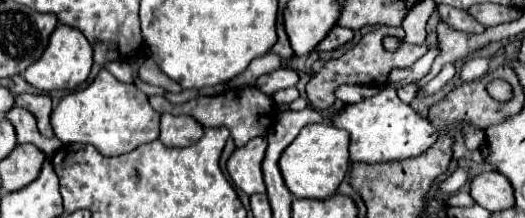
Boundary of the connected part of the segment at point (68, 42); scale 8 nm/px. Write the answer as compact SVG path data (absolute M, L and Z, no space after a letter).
M58 24L58 28L54 28L54 32L50 34L50 42L48 42L44 54L30 68L26 68L24 78L28 80L28 84L32 84L40 92L74 90L74 88L78 88L80 84L86 82L86 78L90 74L90 68L92 68L90 42L76 28Z

